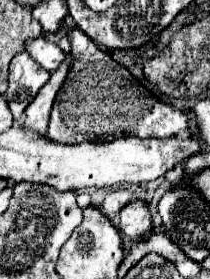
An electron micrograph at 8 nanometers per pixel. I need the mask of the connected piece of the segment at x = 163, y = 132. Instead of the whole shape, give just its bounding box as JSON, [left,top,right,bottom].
[46,28,190,144]

